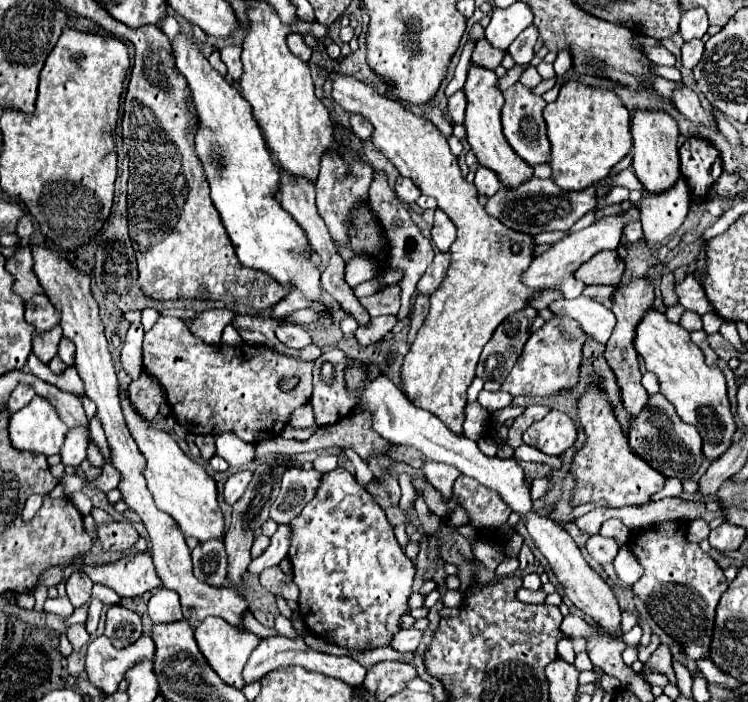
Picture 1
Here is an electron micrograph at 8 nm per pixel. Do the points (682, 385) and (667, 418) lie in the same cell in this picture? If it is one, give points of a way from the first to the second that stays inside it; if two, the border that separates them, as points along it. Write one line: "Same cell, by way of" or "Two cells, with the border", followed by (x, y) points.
Two cells, with the border (659, 393), (664, 395), (668, 402), (672, 403), (678, 416), (684, 422), (696, 427), (702, 439), (702, 452), (705, 459)

